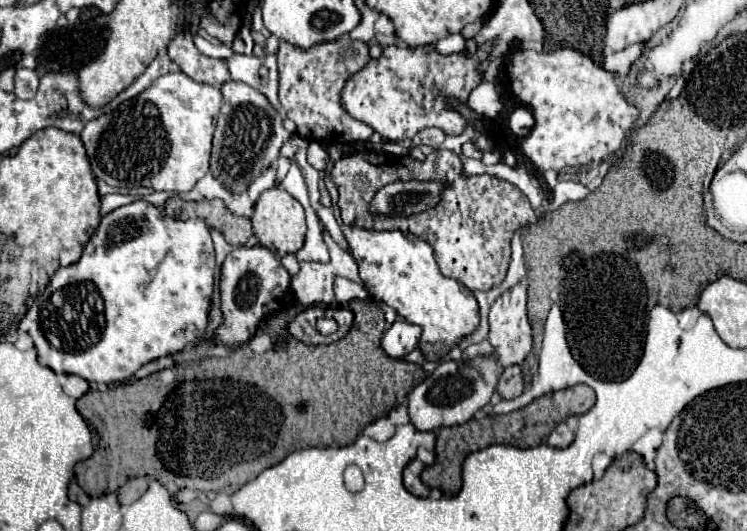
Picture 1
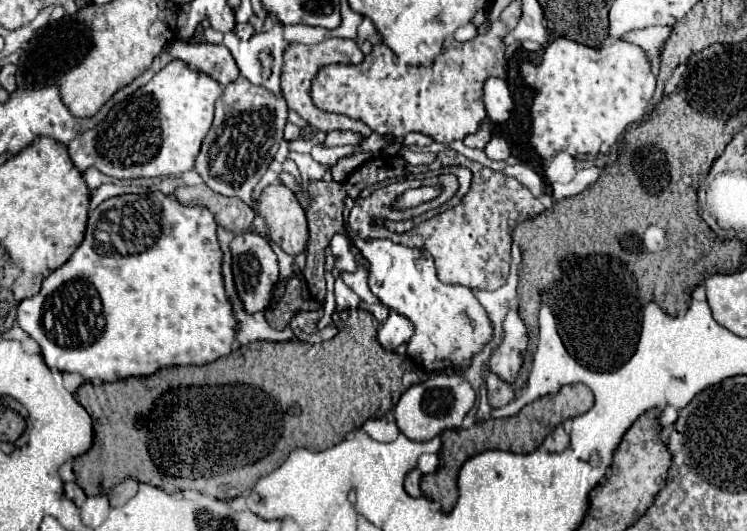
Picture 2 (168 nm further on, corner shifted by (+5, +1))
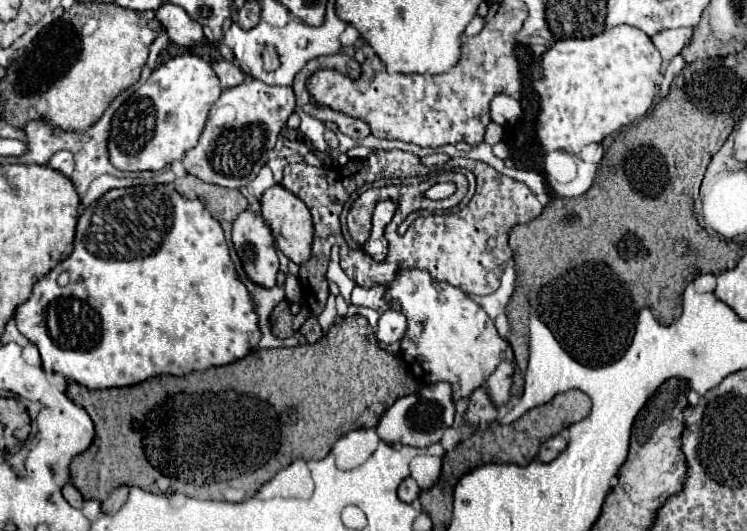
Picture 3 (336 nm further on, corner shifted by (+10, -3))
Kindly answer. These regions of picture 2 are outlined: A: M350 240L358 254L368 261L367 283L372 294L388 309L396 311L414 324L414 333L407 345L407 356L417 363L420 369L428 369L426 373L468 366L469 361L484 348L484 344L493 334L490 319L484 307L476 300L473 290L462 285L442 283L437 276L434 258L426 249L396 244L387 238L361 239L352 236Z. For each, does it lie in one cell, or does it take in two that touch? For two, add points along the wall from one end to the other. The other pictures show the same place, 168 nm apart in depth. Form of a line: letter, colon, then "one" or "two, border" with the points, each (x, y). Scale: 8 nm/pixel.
A: one

